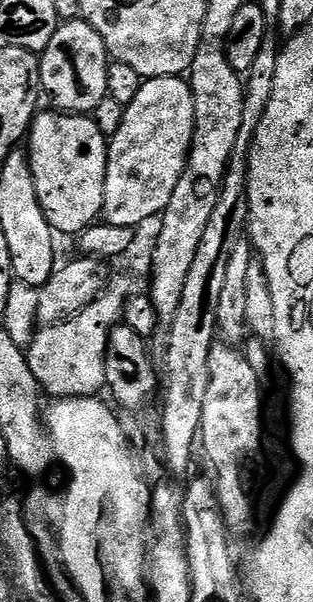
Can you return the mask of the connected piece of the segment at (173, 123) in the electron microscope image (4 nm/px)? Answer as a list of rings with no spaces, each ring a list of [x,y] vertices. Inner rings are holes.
[[[184,76],[151,77],[142,80],[139,93],[131,103],[125,106],[123,123],[119,123],[119,131],[108,138],[109,158],[107,159],[107,179],[103,191],[103,207],[101,217],[104,224],[115,227],[134,225],[143,226],[144,221],[160,218],[167,203],[171,203],[171,195],[189,161],[189,148],[193,142],[195,131],[195,99]]]

